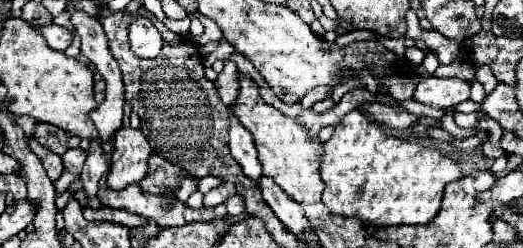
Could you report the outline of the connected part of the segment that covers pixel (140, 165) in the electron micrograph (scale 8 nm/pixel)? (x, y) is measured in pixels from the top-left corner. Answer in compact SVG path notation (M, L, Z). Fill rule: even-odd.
M121 128L113 136L115 150L111 156L111 170L107 174L107 186L111 190L123 190L129 184L141 182L147 172L147 158L153 154L149 142L141 130Z

